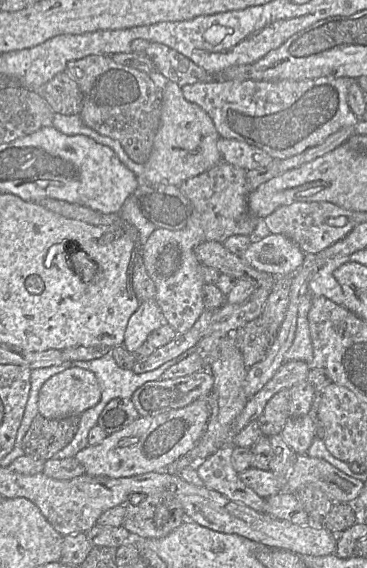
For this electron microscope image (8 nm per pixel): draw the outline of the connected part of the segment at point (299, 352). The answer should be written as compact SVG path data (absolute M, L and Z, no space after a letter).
M307 293L298 306L296 330L290 348L284 354L284 361L303 361L309 365L313 362L313 347L309 333L308 312L312 295Z

